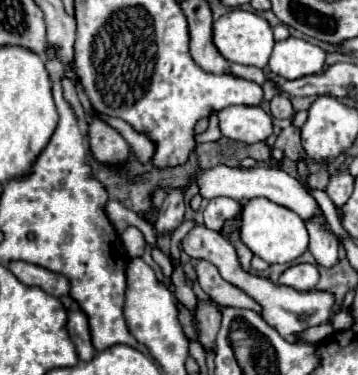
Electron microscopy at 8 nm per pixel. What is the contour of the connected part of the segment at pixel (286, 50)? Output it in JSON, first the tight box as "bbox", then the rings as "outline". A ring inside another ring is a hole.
{"bbox":[268,38,326,80],"outline":[[[286,38],[274,44],[268,68],[288,80],[296,80],[308,74],[318,74],[324,66],[326,50],[318,44],[300,38]]]}

